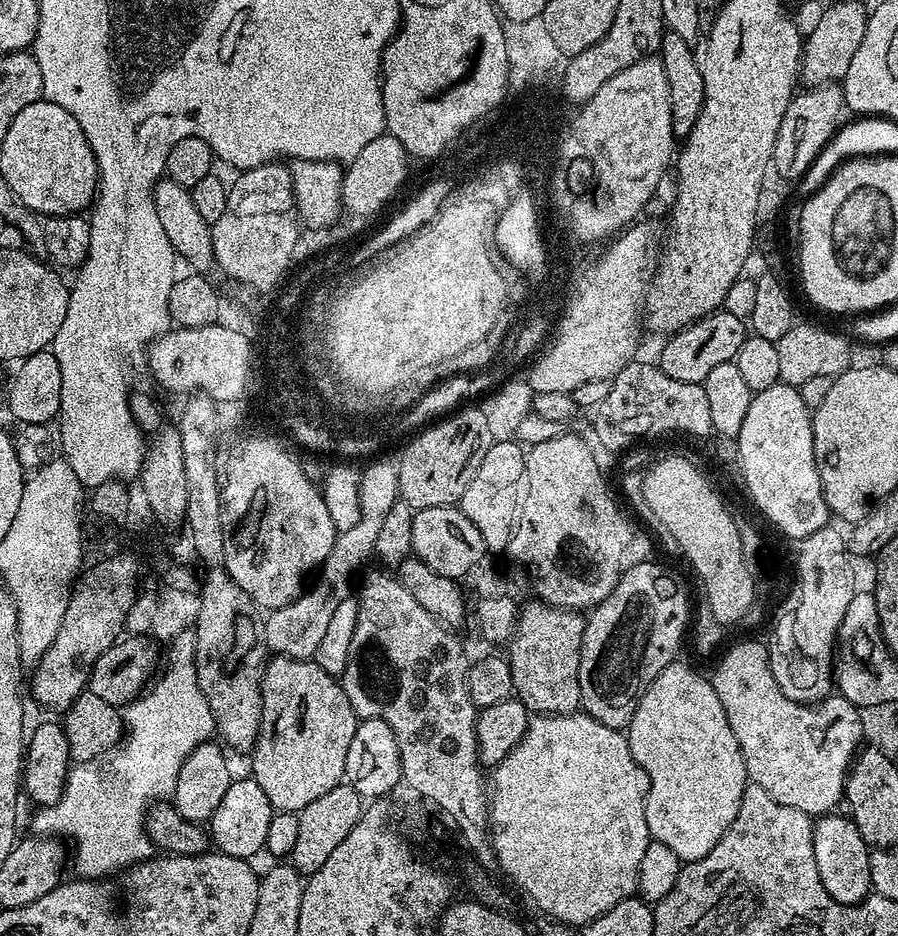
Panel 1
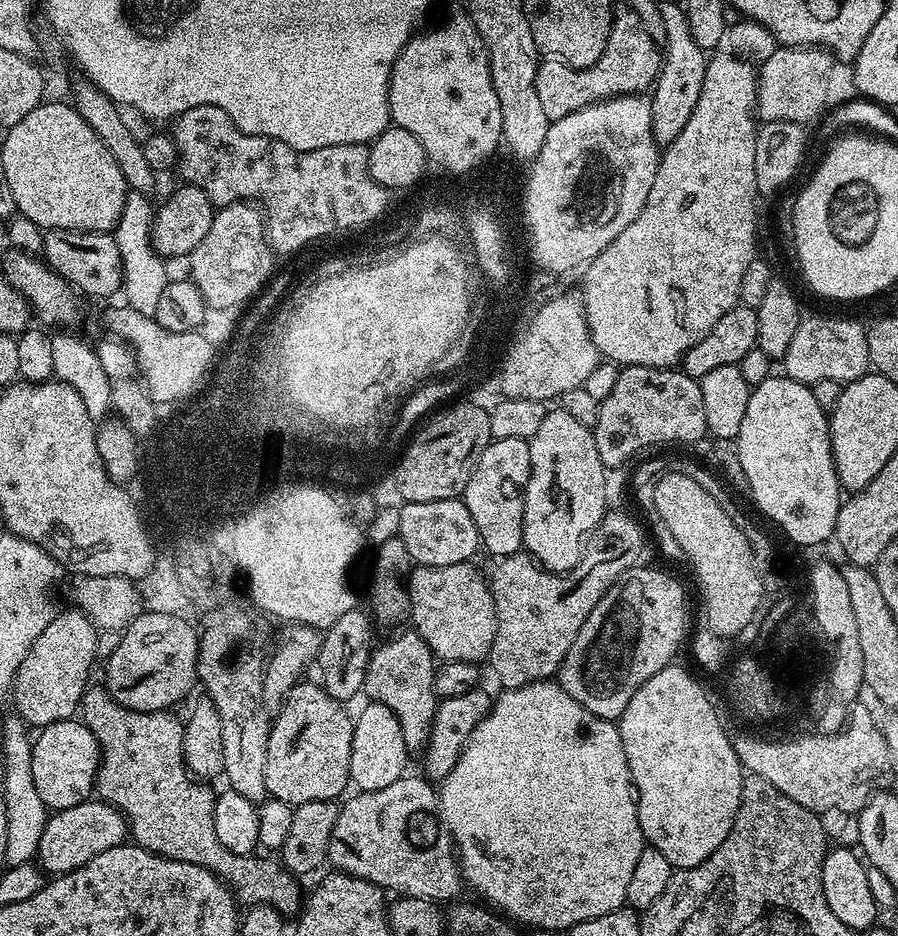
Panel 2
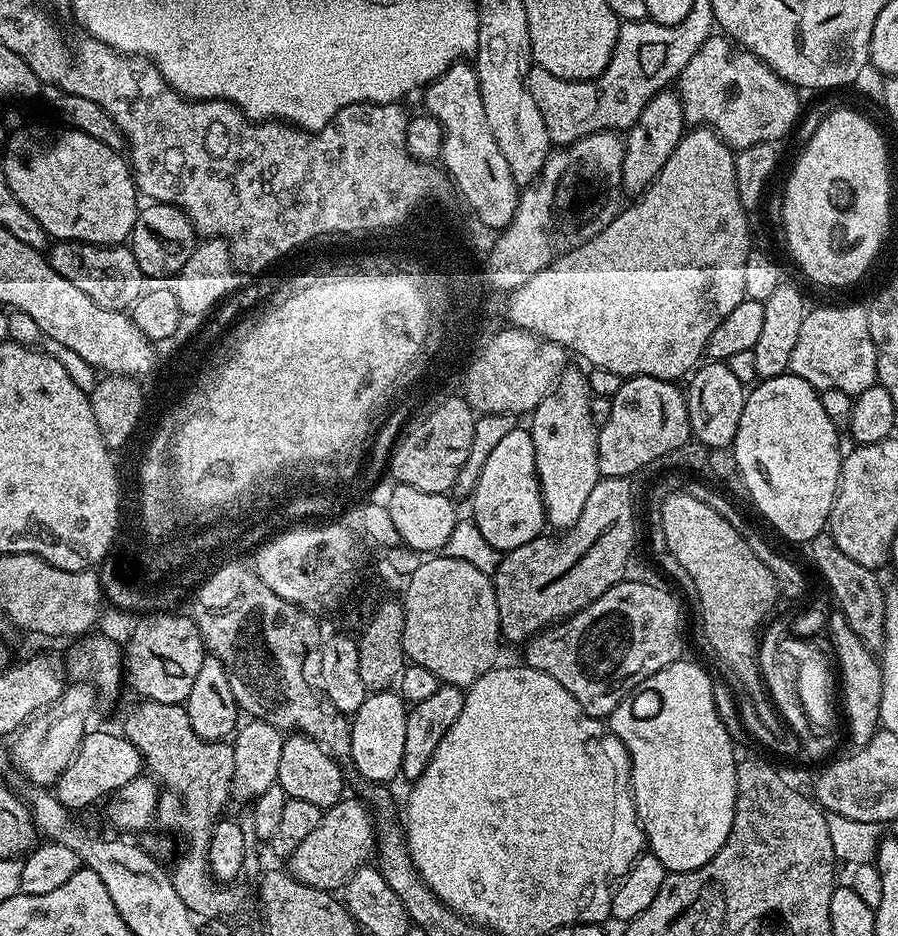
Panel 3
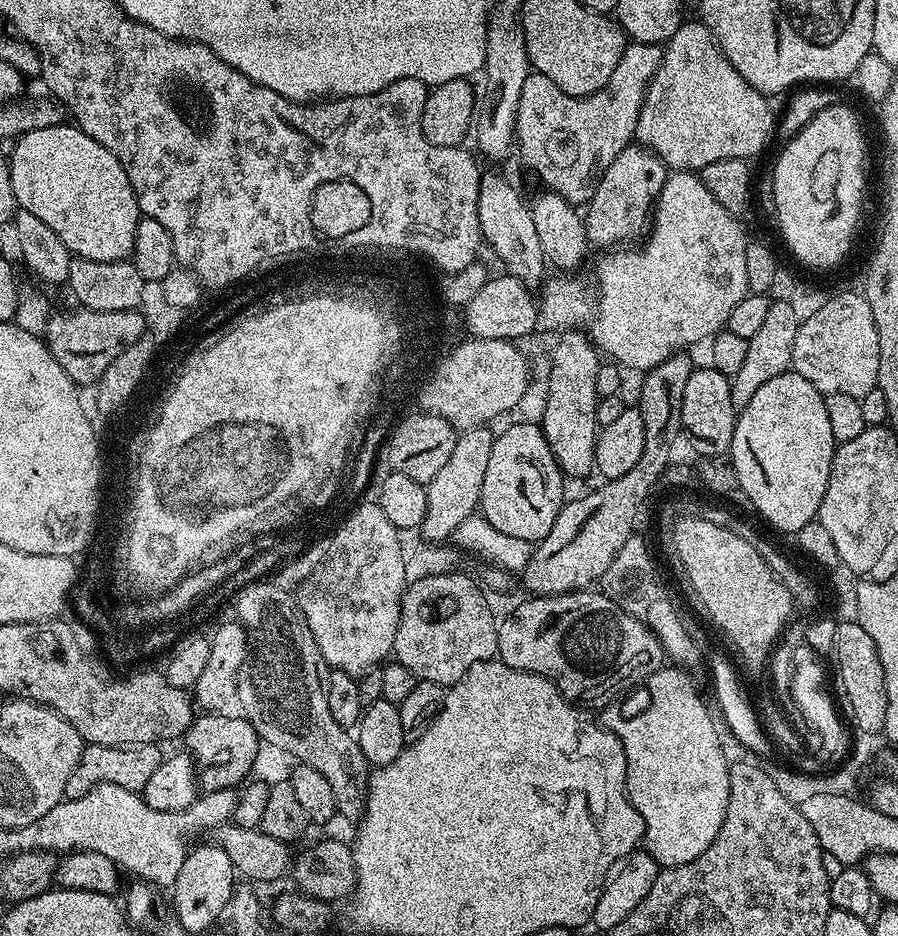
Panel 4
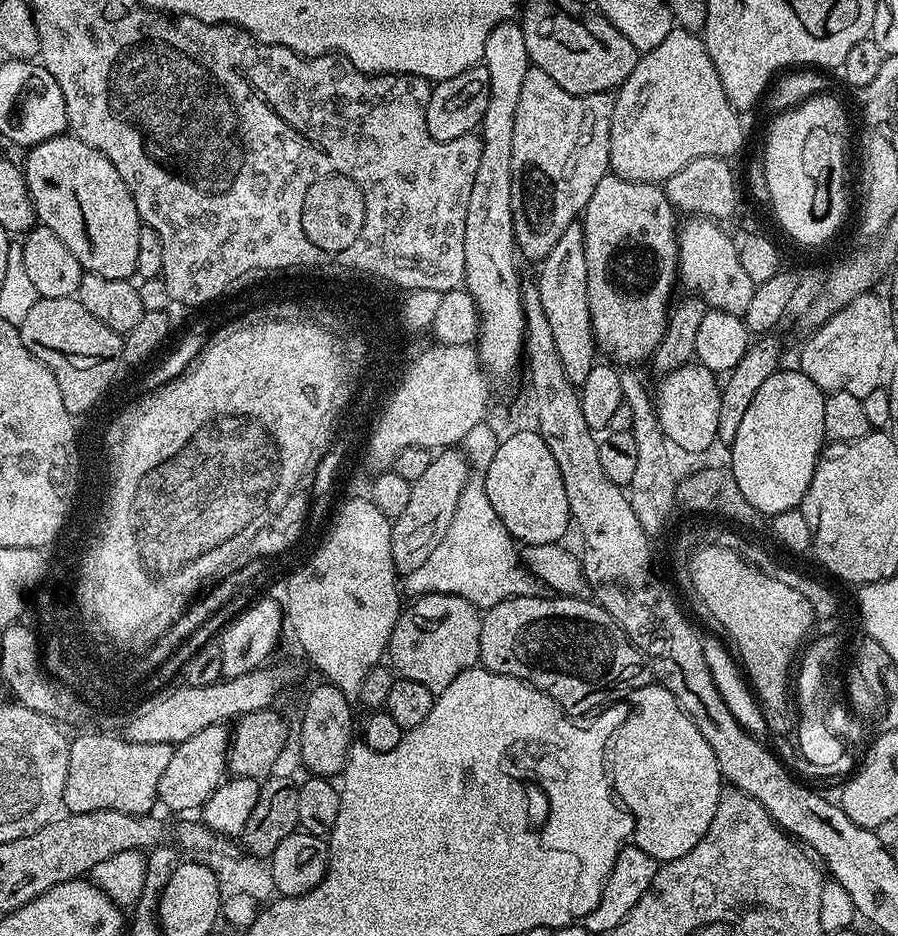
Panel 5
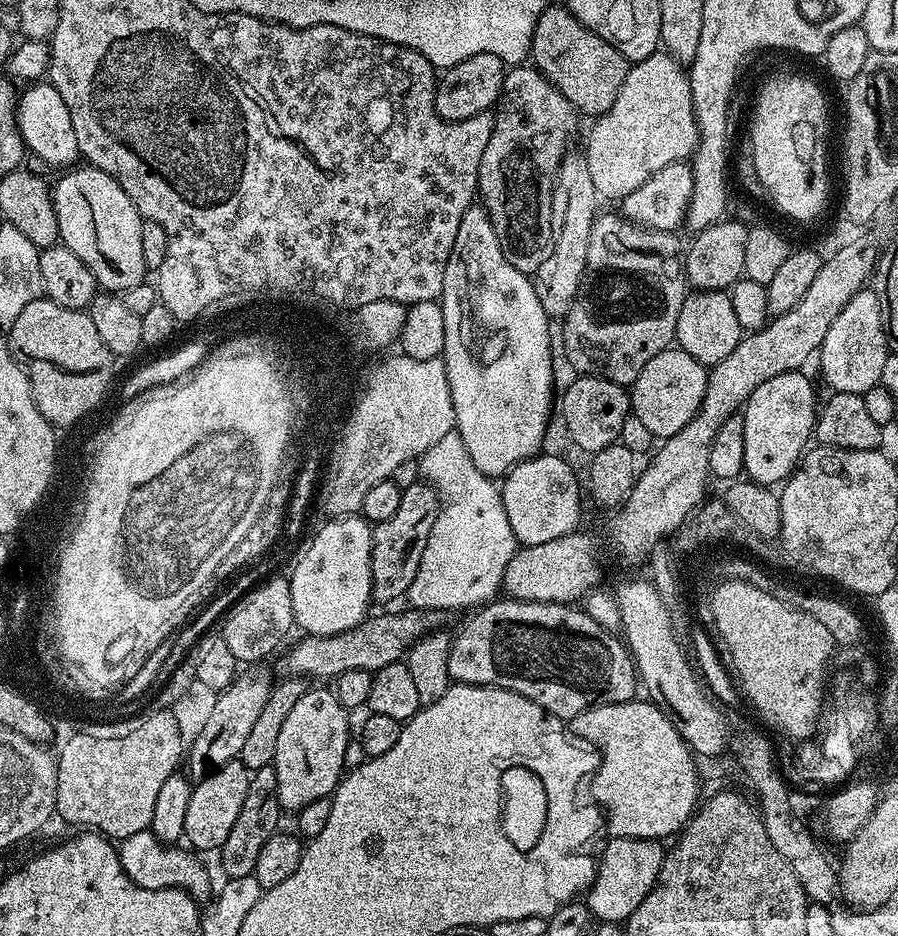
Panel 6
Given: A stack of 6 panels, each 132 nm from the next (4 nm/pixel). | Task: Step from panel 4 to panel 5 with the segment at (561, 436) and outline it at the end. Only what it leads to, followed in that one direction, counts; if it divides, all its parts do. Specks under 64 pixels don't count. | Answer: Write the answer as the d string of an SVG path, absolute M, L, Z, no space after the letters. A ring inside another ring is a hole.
M575 222L566 226L566 230L562 230L562 238L558 238L558 242L554 242L550 254L546 254L544 259L539 261L538 268L540 268L540 273L536 276L535 295L539 296L542 302L542 310L546 310L546 322L550 322L550 334L554 334L554 346L558 346L558 358L562 358L562 366L573 384L579 386L586 378L586 374L590 374L598 356L598 349L592 337L592 319L588 309L590 281L586 274L583 223Z

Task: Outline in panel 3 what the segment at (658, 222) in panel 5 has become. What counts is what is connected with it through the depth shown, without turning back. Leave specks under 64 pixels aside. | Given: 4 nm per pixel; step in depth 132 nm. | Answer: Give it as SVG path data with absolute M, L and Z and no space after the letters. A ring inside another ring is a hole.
M665 90L654 94L650 102L638 114L638 122L627 129L624 140L624 161L622 162L622 188L625 193L639 194L649 188L656 176L666 166L666 158L674 154L674 146L682 139L686 131L684 107L675 91Z

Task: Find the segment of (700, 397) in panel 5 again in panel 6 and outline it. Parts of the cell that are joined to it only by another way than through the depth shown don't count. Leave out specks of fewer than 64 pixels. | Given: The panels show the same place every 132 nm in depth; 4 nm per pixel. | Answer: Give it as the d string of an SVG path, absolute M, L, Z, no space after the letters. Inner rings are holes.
M673 346L654 354L642 374L630 385L632 397L631 415L642 418L653 438L667 438L678 434L700 412L702 400L706 398L706 382L709 369L686 354L684 349Z

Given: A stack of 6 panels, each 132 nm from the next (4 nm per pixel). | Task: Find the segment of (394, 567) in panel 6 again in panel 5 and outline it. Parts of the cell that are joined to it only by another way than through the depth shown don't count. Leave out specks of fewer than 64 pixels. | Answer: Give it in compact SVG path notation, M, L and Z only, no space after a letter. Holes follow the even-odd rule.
M444 450L437 456L430 460L422 476L412 481L406 510L391 521L393 562L400 574L417 572L430 558L434 546L446 538L446 530L454 522L454 510L458 510L458 498L470 479L470 465L461 451Z

